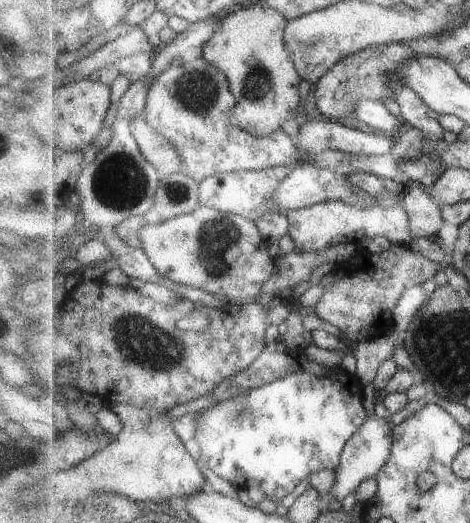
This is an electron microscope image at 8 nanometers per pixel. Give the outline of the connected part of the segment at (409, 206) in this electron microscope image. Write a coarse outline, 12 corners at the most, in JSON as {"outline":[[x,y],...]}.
{"outline":[[427,185],[404,188],[416,239],[434,237],[444,226],[443,212]]}

